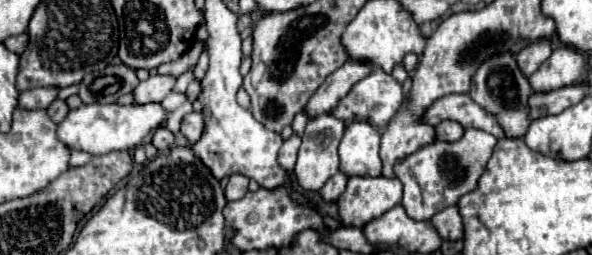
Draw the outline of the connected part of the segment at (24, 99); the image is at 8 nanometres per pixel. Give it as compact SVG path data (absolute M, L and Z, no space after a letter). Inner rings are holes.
M32 88L20 94L18 98L18 108L24 110L38 110L38 108L48 108L58 96L56 88Z

